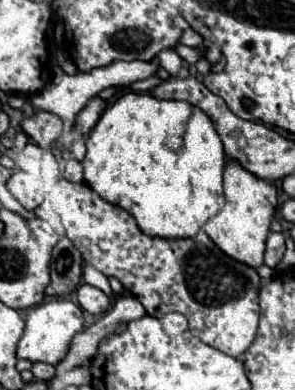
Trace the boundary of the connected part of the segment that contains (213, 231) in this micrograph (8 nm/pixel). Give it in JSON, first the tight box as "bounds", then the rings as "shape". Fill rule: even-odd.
{"bounds":[203,160,277,268],"shape":[[[237,160],[227,162],[223,172],[223,188],[227,202],[223,210],[203,226],[203,230],[227,256],[233,256],[233,260],[241,260],[243,264],[259,268],[263,264],[265,240],[269,234],[271,218],[277,208],[277,188],[271,182],[253,176]]]}

